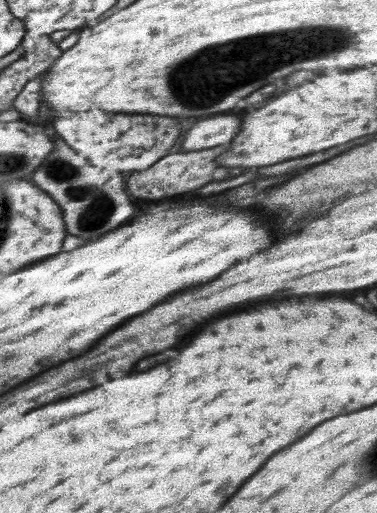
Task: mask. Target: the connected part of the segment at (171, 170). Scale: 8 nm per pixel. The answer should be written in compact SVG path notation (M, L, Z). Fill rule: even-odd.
M228 144L218 146L218 148L210 148L210 150L196 150L196 152L180 152L180 154L168 154L166 158L158 160L156 164L152 164L152 168L142 170L142 172L134 172L128 180L128 190L134 198L146 198L146 200L158 200L162 196L176 196L182 192L190 192L196 190L212 180L226 180L226 178L236 178L238 174L242 174L246 168L226 168L226 166L218 166L216 158L222 156L228 150Z

